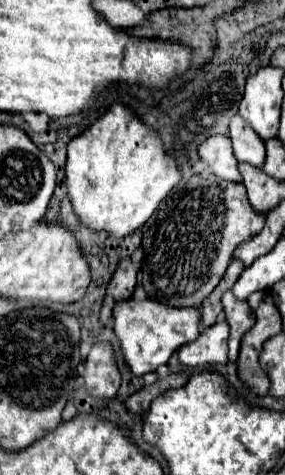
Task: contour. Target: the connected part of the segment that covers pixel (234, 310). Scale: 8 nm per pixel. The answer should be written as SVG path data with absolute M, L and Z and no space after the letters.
M232 291L224 293L222 305L224 305L224 313L226 313L226 323L230 325L228 347L230 347L230 339L232 339L232 361L236 361L238 349L240 349L240 339L254 325L256 319L254 319L254 313L248 307L248 303L236 301L236 297L232 297Z

